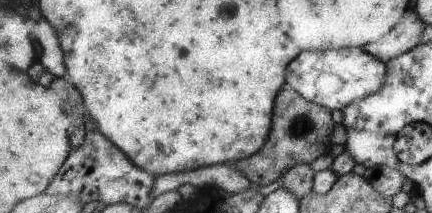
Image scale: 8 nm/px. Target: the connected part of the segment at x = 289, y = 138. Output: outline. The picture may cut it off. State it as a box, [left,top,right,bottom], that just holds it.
[236,90,333,186]

